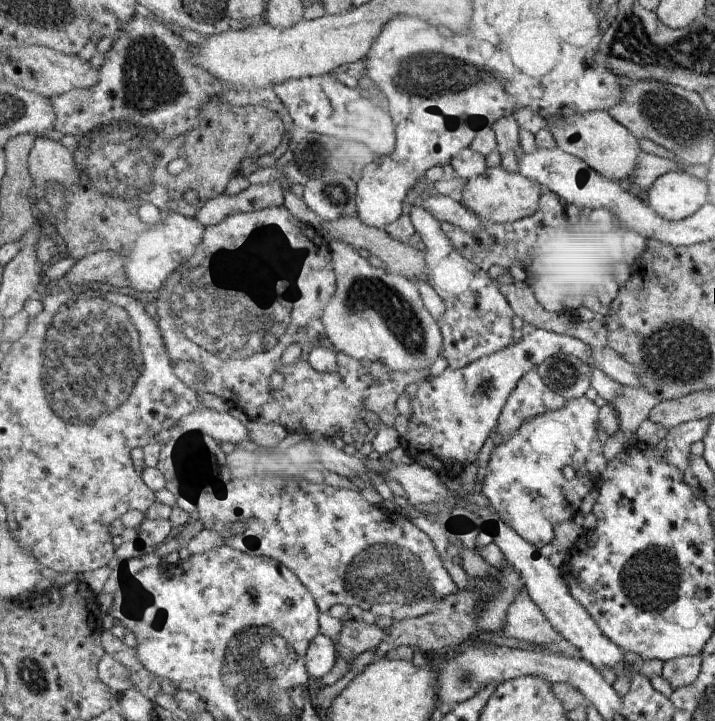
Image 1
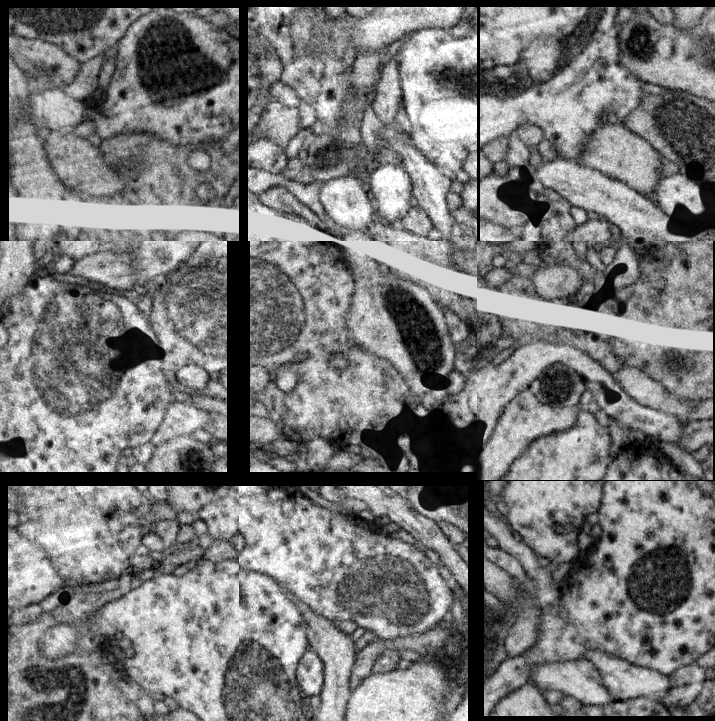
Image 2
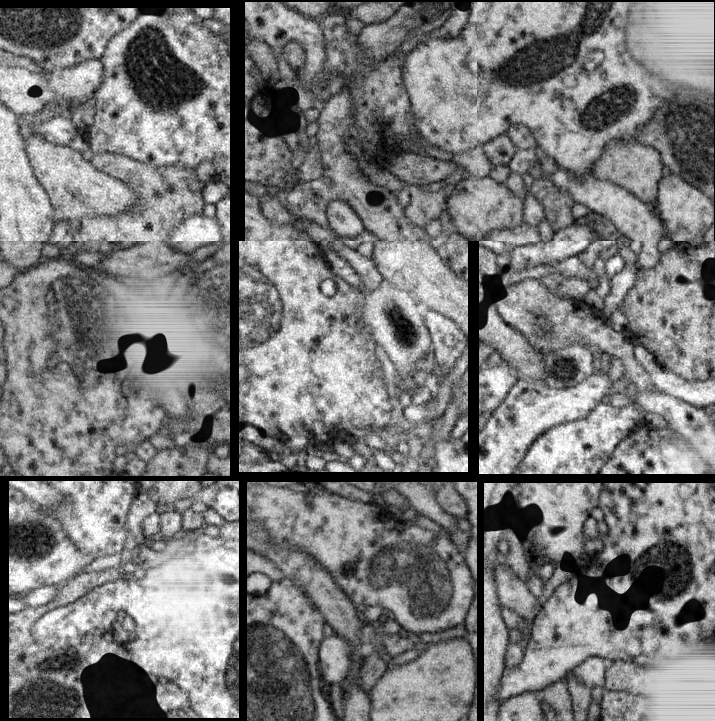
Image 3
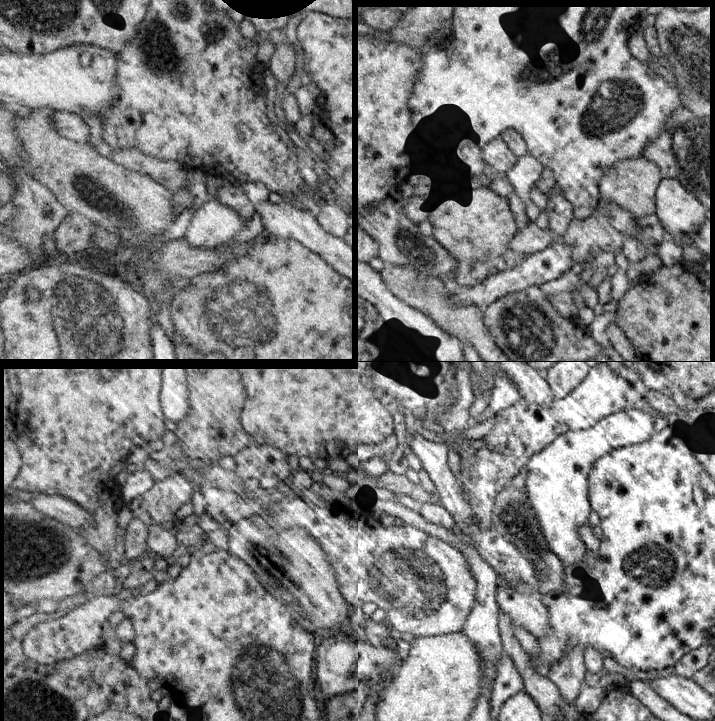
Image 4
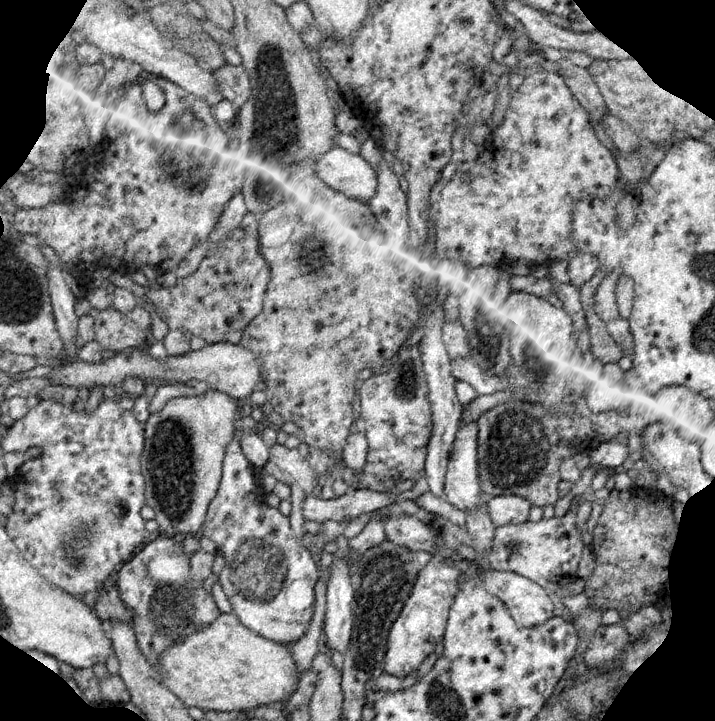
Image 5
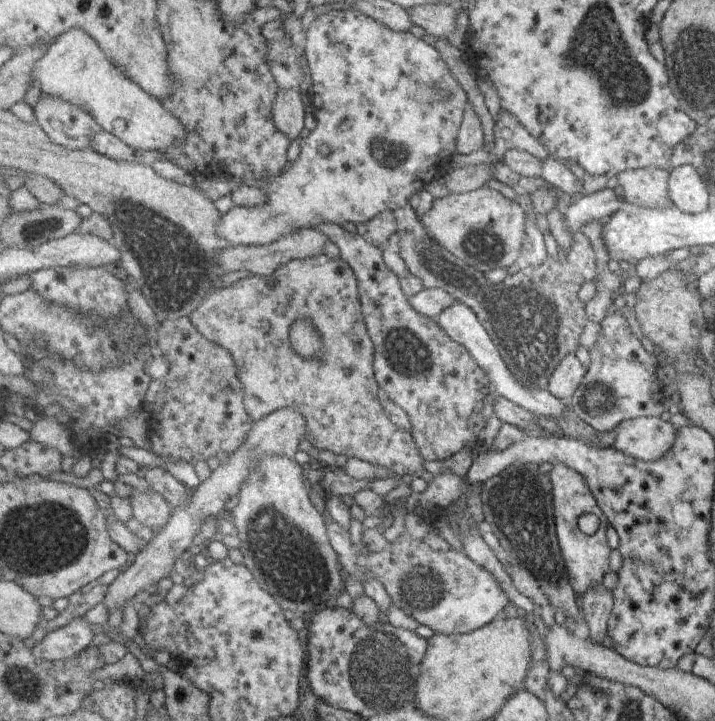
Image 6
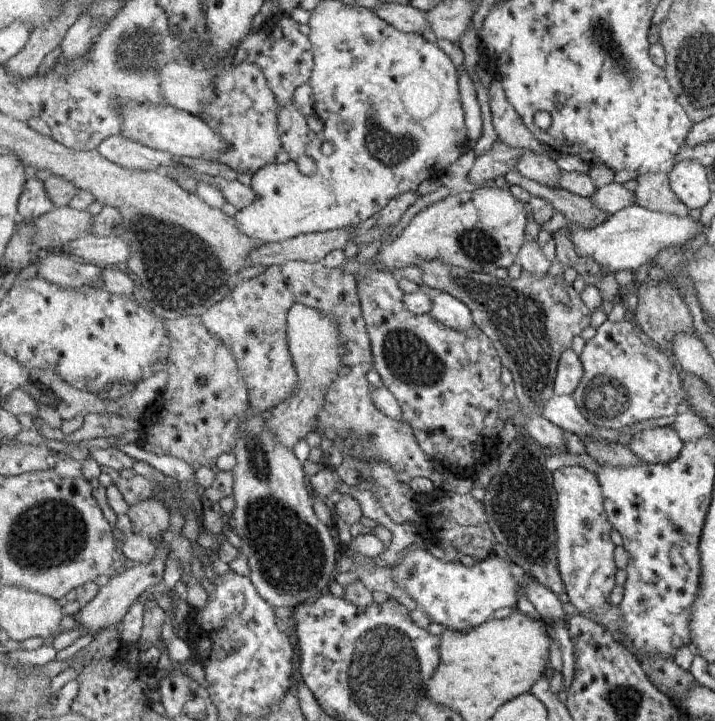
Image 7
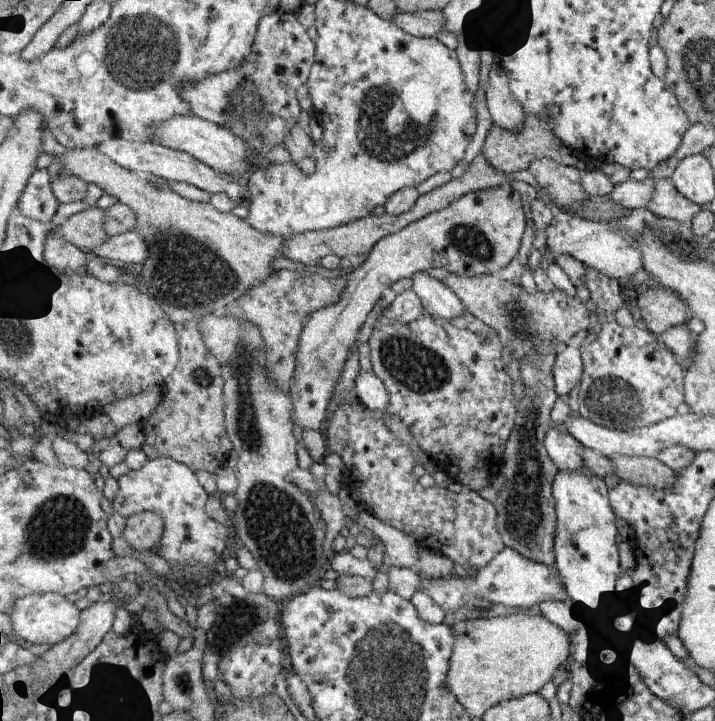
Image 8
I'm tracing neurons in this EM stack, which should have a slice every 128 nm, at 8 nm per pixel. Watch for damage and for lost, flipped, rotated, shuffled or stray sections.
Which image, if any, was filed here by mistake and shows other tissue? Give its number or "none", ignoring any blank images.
none

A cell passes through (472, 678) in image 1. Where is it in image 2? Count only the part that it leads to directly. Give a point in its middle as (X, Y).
(580, 680)

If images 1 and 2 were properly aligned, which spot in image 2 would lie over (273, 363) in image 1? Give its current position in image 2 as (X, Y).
(284, 359)

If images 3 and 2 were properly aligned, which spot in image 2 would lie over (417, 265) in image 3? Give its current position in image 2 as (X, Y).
(439, 257)

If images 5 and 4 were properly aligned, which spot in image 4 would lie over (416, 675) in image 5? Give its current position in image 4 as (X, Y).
(603, 561)

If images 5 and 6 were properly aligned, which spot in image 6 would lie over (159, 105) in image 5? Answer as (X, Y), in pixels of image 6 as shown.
(45, 297)

